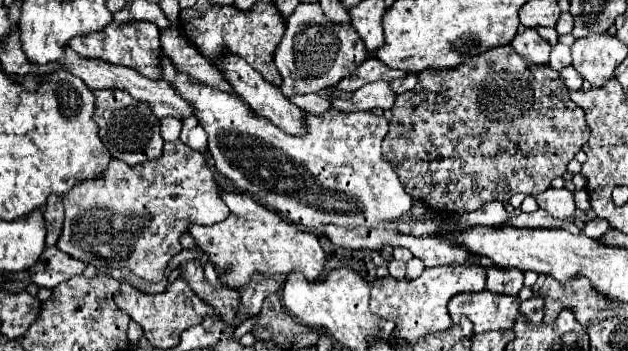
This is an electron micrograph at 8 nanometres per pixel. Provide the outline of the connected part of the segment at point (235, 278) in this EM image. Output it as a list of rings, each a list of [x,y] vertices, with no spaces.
[[[223,192],[223,202],[231,210],[229,218],[213,226],[193,224],[191,236],[213,262],[225,288],[241,288],[253,278],[253,274],[287,276],[291,272],[301,272],[309,282],[319,278],[325,266],[325,252],[313,232],[301,232],[289,226],[275,210],[261,206],[247,194]]]

